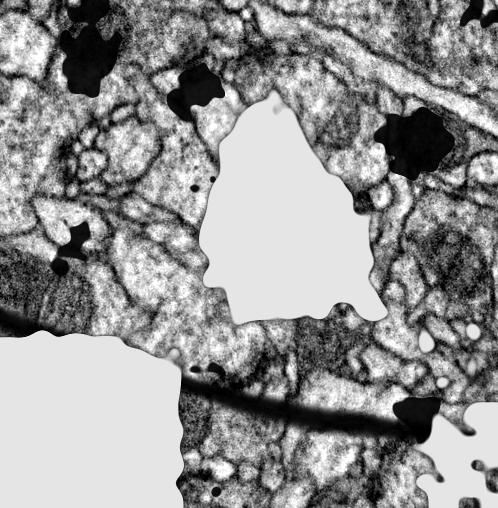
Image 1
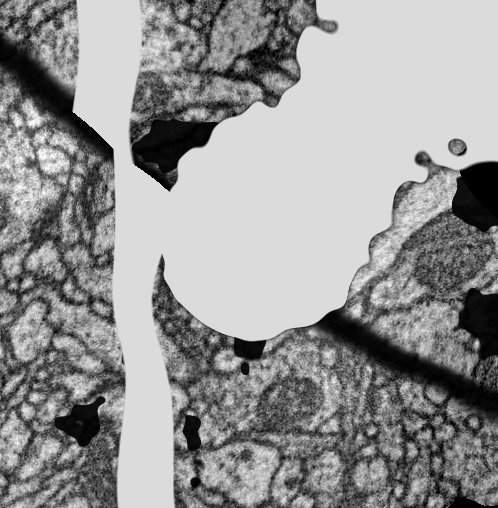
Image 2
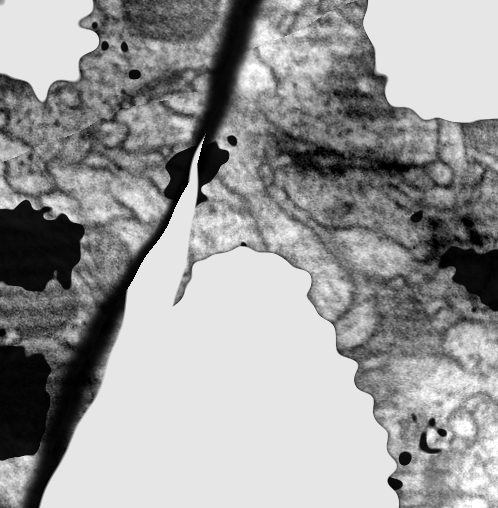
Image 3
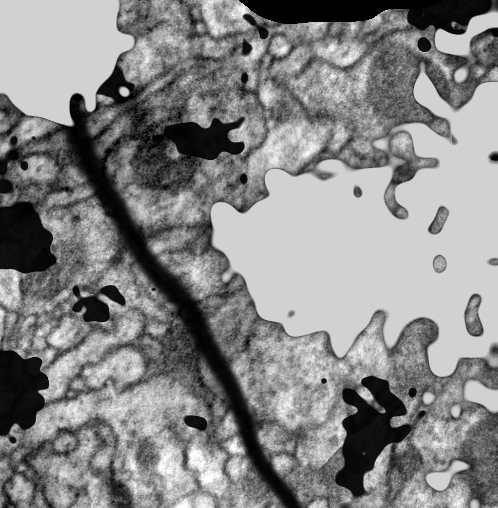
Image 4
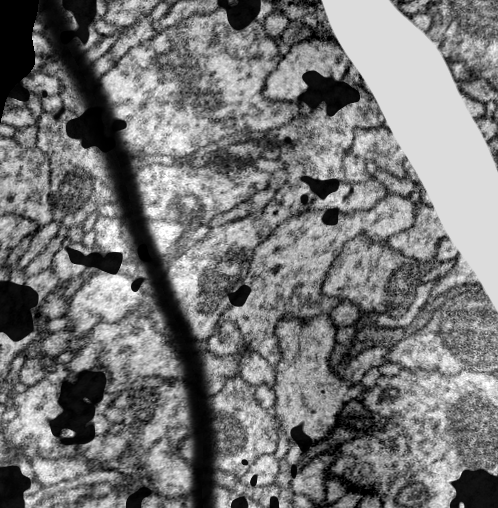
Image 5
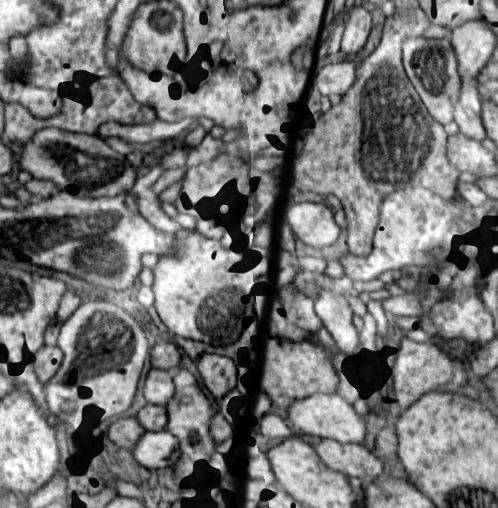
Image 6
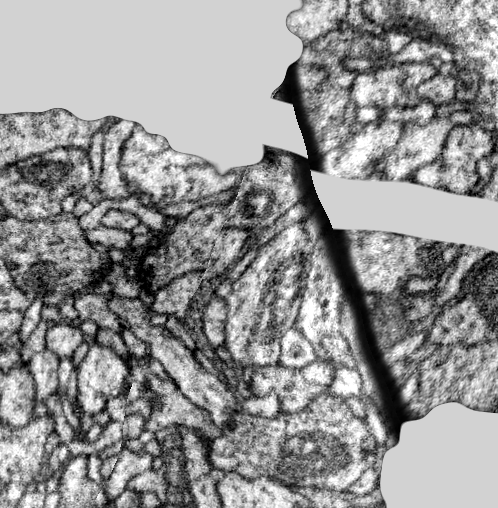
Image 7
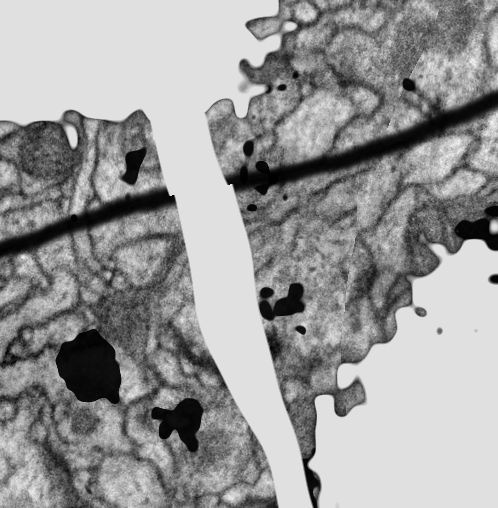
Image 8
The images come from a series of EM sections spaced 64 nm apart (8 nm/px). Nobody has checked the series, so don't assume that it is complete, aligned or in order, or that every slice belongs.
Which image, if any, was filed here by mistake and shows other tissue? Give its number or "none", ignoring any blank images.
6

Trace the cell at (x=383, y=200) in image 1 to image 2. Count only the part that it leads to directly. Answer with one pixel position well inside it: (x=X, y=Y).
(x=69, y=143)

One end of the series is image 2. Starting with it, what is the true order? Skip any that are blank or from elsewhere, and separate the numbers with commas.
2, 7, 5, 3, 4, 8, 1

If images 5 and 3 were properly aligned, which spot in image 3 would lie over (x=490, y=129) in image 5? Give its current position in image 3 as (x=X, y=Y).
(x=99, y=130)

